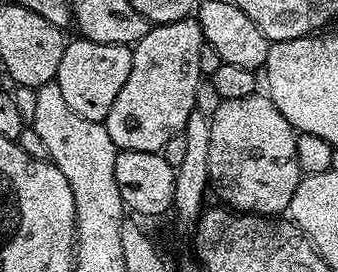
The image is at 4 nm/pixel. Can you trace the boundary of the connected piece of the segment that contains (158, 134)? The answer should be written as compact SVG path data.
M196 18L180 19L174 23L158 23L150 26L149 32L132 44L133 60L131 73L127 77L123 89L119 89L119 97L115 97L111 105L111 113L105 118L105 128L118 151L155 151L160 153L163 145L171 141L171 137L182 134L187 125L187 117L195 109L195 93L203 81L199 69L199 49L202 45L201 26Z

